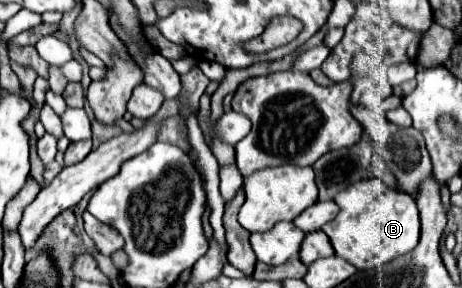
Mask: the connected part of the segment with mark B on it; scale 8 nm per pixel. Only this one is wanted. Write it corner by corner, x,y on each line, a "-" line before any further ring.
369,178
369,180
361,180
359,184
351,184
351,188
347,188
347,192
339,192
339,196
335,196
335,202
339,204
339,216
331,222
327,222
321,230
329,236
331,246
335,248
335,254
349,260
357,270
371,270
371,268
379,268
383,264
389,264
391,260
409,254
420,238
420,217
415,198
407,192
389,188
383,180
379,178

